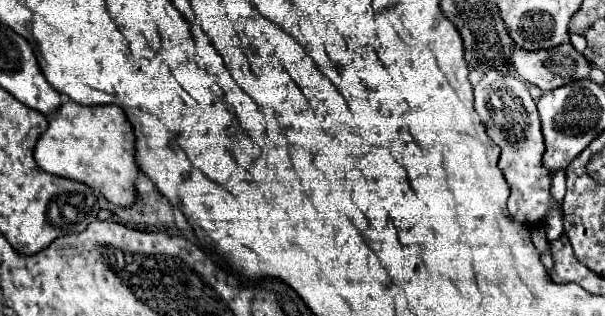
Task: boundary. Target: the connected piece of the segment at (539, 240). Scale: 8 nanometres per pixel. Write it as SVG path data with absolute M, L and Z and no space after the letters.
M540 224L532 226L532 242L534 242L534 246L538 248L540 254L544 254L550 248L550 244L546 240L546 234L544 234L544 226L540 226Z

